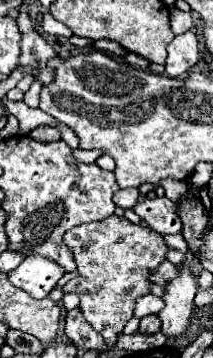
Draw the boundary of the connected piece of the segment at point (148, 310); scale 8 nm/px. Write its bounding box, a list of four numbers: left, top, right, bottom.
[134,293,164,319]

